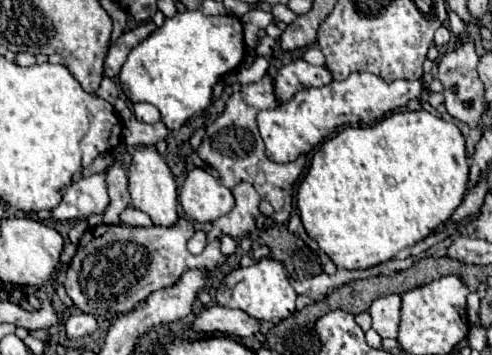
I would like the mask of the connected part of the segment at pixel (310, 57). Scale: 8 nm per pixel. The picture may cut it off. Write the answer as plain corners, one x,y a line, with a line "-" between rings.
309,48
305,52
303,60
309,62
309,64
315,64
315,66
325,66
325,56
323,56
323,52
319,48

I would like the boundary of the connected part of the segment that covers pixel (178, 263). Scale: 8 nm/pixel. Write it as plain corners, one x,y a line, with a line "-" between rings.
179,218
179,222
173,226
131,228
103,224
89,228
81,238
75,256
71,258
65,276
65,290
75,306
85,314
127,314
151,292
175,284
185,270
217,270
217,266
225,262
219,240
209,242
203,254
191,254
187,250
187,240
193,236
193,232
193,224
185,218

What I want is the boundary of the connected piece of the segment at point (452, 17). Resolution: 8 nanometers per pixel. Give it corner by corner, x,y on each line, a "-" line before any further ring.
449,10
449,30
453,32
455,38
463,38
465,36
465,22
451,10

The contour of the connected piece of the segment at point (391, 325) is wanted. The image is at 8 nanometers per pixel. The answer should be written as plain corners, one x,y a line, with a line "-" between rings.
399,294
381,296
381,298
377,298
371,304
369,314
373,318
373,330
381,338
397,338
397,330
399,330
399,310
401,310

